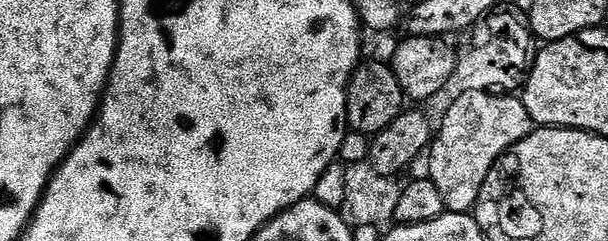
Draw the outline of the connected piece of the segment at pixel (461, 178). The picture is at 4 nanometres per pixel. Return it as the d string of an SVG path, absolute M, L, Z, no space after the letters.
M488 91L464 93L443 115L440 124L442 128L437 128L428 148L428 178L440 189L446 211L455 215L465 215L477 208L482 186L494 162L536 127L521 98Z

